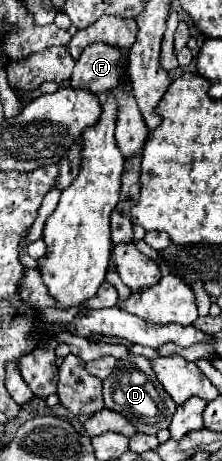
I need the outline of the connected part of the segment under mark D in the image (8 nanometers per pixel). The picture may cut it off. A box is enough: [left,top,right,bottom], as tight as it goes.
[102,355,176,435]

